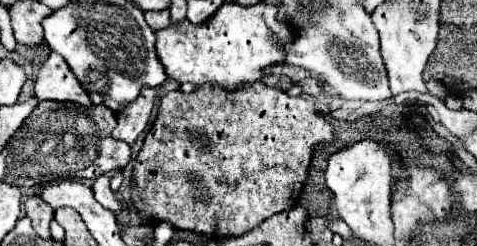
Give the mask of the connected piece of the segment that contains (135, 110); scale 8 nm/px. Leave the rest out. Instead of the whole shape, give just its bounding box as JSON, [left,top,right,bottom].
[112,88,162,146]

